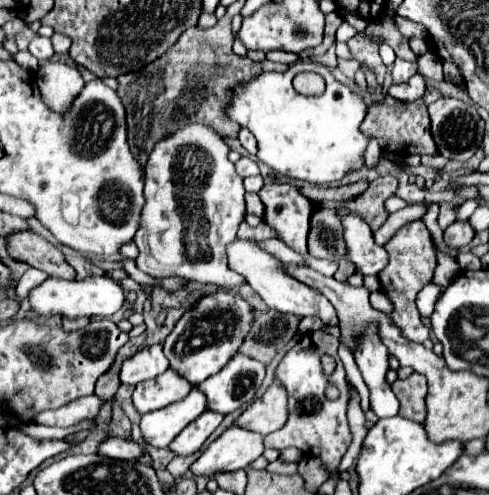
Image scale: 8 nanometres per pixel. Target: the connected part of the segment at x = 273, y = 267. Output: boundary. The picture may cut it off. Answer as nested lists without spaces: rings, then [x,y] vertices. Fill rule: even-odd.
[[[234,240],[228,246],[228,264],[232,270],[240,272],[246,282],[262,296],[262,300],[268,304],[268,308],[278,310],[282,314],[294,314],[294,316],[314,316],[320,318],[326,326],[338,326],[338,312],[336,308],[330,304],[330,300],[326,300],[320,292],[316,292],[310,286],[300,284],[298,280],[294,280],[292,276],[288,276],[282,270],[282,262],[276,260],[274,256],[258,250],[250,240]]]

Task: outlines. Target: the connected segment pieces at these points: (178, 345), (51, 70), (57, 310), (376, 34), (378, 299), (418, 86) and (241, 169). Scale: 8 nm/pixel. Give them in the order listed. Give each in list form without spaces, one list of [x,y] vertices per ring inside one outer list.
[[[214,292],[198,300],[174,326],[164,340],[164,352],[174,372],[182,374],[190,384],[200,384],[208,376],[216,374],[238,350],[244,336],[250,330],[252,308],[246,300],[228,292]]]
[[[42,62],[36,78],[42,100],[52,112],[58,112],[60,116],[70,110],[74,96],[78,96],[78,92],[84,88],[80,72],[64,62]]]
[[[90,276],[86,280],[60,280],[60,278],[46,278],[42,284],[30,290],[30,306],[32,310],[42,316],[60,316],[68,320],[76,318],[92,318],[92,316],[112,316],[122,308],[124,302],[124,290],[110,278],[104,276]]]
[[[388,5],[385,13],[382,13],[376,22],[368,24],[366,30],[364,30],[364,36],[366,40],[374,42],[374,38],[382,38],[382,40],[387,39],[387,44],[392,48],[395,48],[395,54],[398,58],[402,60],[412,60],[416,62],[418,54],[412,52],[408,40],[400,34],[396,25],[393,22],[393,17],[395,12]]]
[[[378,290],[378,292],[372,292],[372,294],[370,294],[370,302],[372,302],[374,308],[378,308],[380,312],[386,312],[386,314],[390,316],[392,306],[390,306],[390,300],[386,298],[386,294],[382,294],[380,290]]]
[[[416,74],[408,82],[404,82],[404,84],[393,84],[389,88],[388,94],[396,98],[396,100],[402,100],[402,102],[414,102],[414,100],[422,98],[424,88],[426,88],[424,86],[424,78],[420,74]]]
[[[242,156],[238,162],[236,162],[236,172],[244,178],[244,176],[256,176],[258,174],[258,164],[252,162],[250,158]]]

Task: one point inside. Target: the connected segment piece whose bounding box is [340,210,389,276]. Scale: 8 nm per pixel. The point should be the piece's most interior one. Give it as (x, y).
(370, 258)

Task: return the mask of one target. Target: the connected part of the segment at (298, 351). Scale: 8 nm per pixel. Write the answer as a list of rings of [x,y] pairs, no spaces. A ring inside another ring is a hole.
[[[312,332],[312,334],[302,336],[300,342],[294,348],[290,348],[284,354],[284,358],[280,360],[280,364],[276,368],[276,380],[288,392],[288,420],[278,432],[272,432],[264,438],[264,446],[276,448],[276,450],[284,450],[288,446],[294,446],[302,454],[318,458],[324,464],[324,470],[328,472],[328,476],[334,478],[336,468],[352,442],[352,432],[350,432],[348,420],[346,420],[348,384],[346,384],[344,366],[338,358],[338,338],[328,336],[324,332]],[[320,354],[330,354],[336,358],[338,366],[336,366],[334,374],[330,376],[330,380],[322,374]],[[328,384],[334,384],[338,388],[340,396],[336,400],[326,398]]]

